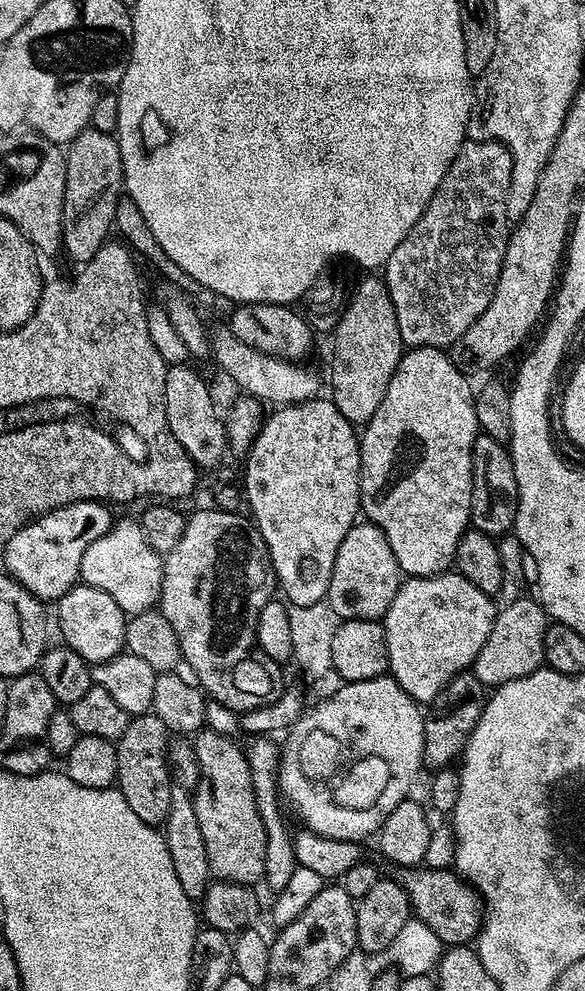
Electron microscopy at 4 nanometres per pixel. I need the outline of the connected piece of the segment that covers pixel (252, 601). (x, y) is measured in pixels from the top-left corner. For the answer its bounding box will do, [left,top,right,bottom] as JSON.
[158,506,286,714]

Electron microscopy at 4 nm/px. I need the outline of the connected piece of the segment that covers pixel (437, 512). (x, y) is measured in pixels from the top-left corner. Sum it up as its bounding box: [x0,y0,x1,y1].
[360,348,481,577]

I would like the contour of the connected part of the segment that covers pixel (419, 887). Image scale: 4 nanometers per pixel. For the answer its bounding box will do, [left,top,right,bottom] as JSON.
[402,866,484,946]

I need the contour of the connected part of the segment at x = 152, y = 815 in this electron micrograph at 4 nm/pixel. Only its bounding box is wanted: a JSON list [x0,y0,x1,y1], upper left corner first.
[115,714,173,826]

